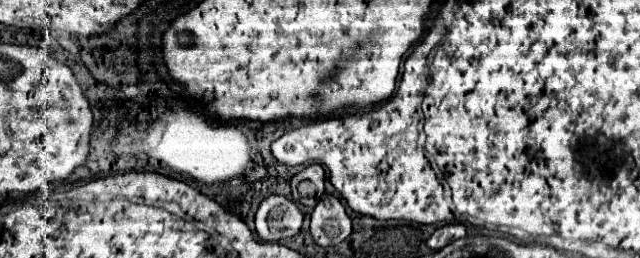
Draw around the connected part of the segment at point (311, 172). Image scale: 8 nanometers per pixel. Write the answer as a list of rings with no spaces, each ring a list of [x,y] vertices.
[[[308,165],[306,169],[302,169],[300,173],[296,173],[294,177],[292,177],[292,181],[290,181],[290,185],[292,185],[292,193],[294,193],[294,199],[300,199],[300,193],[298,193],[298,183],[300,181],[310,181],[310,183],[314,183],[316,185],[316,189],[318,189],[318,193],[316,193],[316,197],[320,197],[322,193],[324,193],[324,169],[320,167],[320,165]]]

